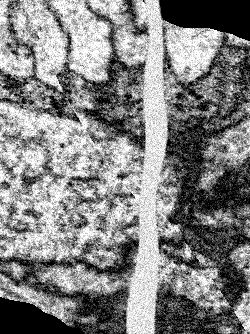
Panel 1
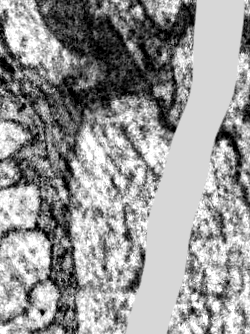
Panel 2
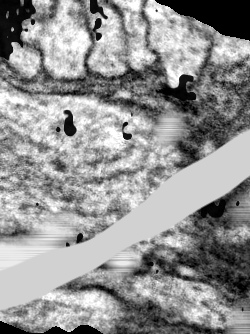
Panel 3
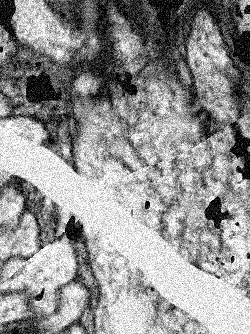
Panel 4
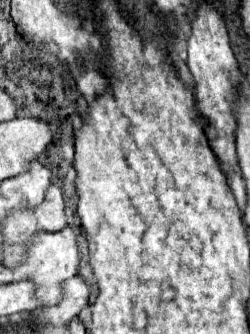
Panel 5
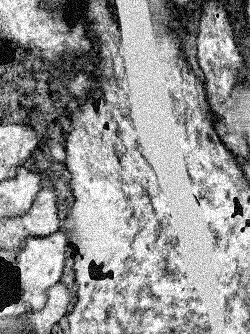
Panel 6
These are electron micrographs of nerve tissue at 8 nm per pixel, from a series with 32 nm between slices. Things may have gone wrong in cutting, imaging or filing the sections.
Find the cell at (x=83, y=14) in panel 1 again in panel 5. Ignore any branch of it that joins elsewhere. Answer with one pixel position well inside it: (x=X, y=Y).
(x=20, y=226)

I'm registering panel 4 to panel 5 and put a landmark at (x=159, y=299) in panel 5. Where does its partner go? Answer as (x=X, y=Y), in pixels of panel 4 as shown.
(x=157, y=308)

